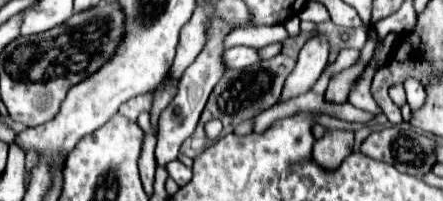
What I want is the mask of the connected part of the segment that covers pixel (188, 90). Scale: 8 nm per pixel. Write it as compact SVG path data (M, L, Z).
M214 20L210 26L210 38L208 44L204 46L204 50L198 54L198 58L186 68L184 76L180 78L178 84L178 94L176 98L164 108L162 116L160 116L160 130L158 130L158 146L156 146L156 164L158 166L166 166L168 162L178 158L178 148L180 144L194 132L200 114L206 106L206 100L212 92L212 88L216 86L216 82L220 80L224 66L222 66L222 40L224 36L230 32L230 28L226 24L222 24L220 20Z

